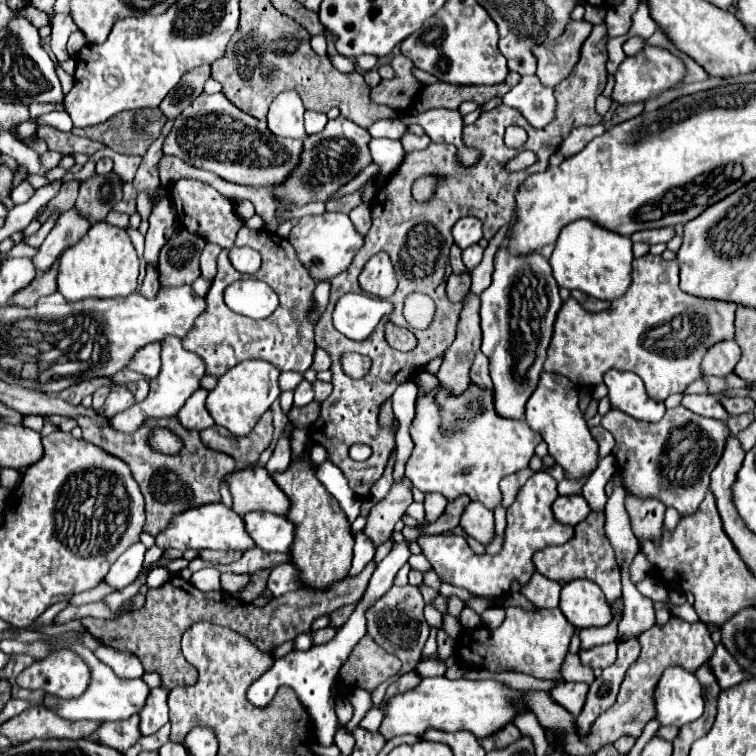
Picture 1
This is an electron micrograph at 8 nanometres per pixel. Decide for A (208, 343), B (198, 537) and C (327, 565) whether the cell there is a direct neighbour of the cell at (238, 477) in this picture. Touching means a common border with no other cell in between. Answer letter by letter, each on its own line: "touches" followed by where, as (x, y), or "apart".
A: apart
B: touches (236, 512)
C: touches (282, 493)

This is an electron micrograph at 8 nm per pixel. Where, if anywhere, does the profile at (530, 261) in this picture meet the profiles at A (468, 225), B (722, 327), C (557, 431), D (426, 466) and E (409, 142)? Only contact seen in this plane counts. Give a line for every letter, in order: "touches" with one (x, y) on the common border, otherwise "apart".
A: apart
B: touches (551, 336)
C: touches (531, 395)
D: touches (501, 415)
E: apart

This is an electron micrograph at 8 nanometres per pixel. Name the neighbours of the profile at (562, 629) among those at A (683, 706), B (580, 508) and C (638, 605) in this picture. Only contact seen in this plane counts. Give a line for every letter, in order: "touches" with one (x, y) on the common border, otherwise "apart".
A: apart
B: apart
C: apart

